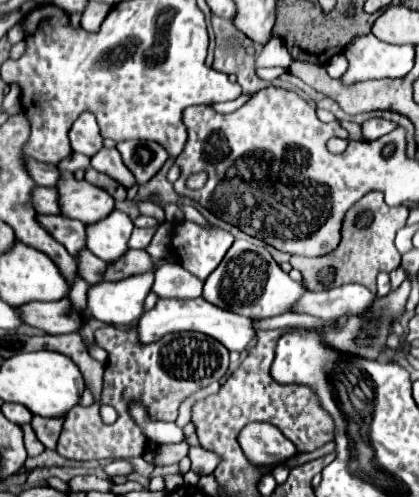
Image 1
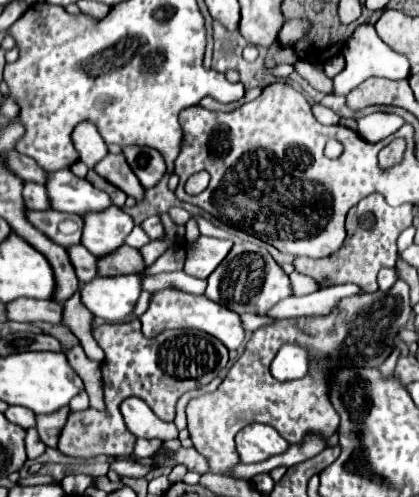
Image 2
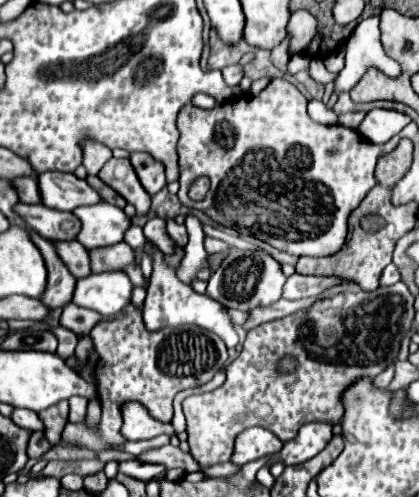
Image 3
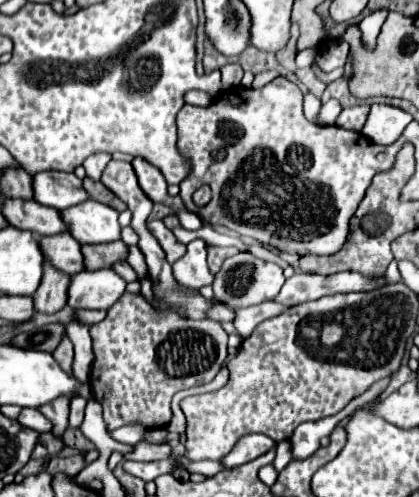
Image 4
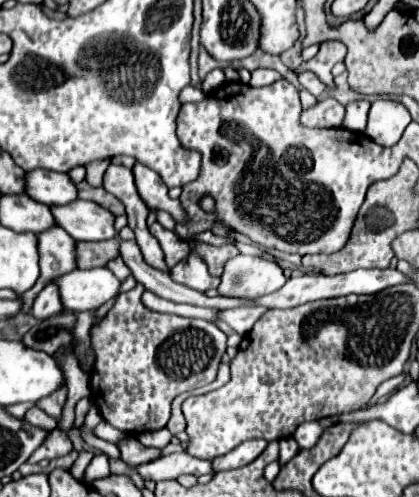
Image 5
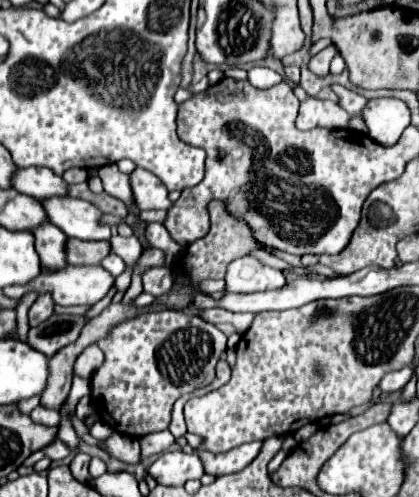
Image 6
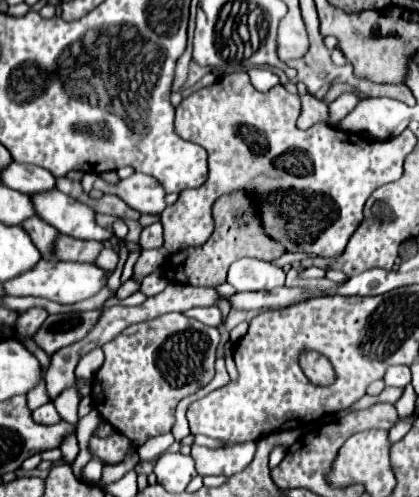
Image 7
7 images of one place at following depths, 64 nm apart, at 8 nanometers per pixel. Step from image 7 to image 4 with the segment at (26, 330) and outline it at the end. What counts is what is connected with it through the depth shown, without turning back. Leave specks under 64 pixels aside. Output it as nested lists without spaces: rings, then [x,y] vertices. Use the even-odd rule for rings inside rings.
[[[46,258],[42,284],[36,290],[36,296],[32,296],[36,310],[48,312],[48,314],[62,310],[68,302],[68,284],[70,284],[70,276],[64,272],[58,272],[58,268],[54,268],[54,264]]]

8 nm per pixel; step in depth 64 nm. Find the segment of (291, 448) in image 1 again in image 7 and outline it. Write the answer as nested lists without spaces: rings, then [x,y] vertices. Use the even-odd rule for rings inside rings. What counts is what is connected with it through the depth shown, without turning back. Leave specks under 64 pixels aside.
[[[256,442],[234,444],[226,448],[206,448],[192,446],[192,458],[196,462],[196,470],[200,476],[232,476],[242,472],[256,454]]]

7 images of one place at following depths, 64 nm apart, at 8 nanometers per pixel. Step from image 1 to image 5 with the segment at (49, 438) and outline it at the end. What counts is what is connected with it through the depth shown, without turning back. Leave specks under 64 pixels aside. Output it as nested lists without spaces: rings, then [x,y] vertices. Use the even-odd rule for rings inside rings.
[[[60,388],[58,392],[54,392],[52,396],[40,400],[36,406],[40,410],[44,410],[48,416],[52,416],[54,420],[62,420],[62,410],[64,410],[64,404],[66,404],[66,388]]]

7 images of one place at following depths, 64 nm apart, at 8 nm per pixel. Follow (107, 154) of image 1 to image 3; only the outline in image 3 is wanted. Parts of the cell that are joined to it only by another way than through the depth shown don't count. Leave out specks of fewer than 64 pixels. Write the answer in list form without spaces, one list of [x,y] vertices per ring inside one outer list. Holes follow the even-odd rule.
[[[110,158],[102,170],[98,172],[100,180],[104,180],[108,186],[112,186],[120,196],[126,198],[126,202],[134,204],[138,214],[146,214],[150,208],[150,194],[144,192],[130,160],[126,158]]]

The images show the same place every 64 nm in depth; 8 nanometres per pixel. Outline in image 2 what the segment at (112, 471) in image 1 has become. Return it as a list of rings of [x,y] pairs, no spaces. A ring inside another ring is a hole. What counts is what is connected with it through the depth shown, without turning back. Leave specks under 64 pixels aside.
[[[114,460],[110,464],[110,470],[114,470],[116,474],[120,476],[132,476],[132,478],[144,478],[152,468],[150,466],[144,466],[140,462],[134,462],[134,460]]]

